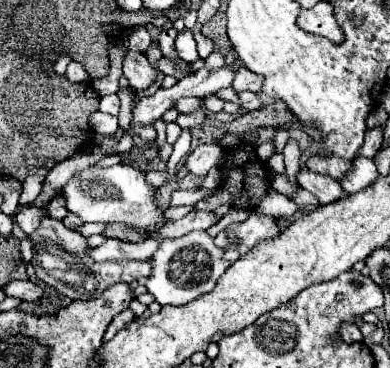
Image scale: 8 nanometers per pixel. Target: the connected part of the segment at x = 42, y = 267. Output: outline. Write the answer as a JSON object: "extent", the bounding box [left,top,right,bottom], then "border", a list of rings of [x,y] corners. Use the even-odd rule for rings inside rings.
{"extent":[31,215,151,301],"border":[[[41,215],[41,223],[39,229],[35,233],[31,233],[31,243],[33,243],[33,267],[35,267],[35,275],[51,285],[53,289],[57,289],[61,295],[69,297],[69,299],[81,299],[81,301],[89,301],[99,297],[107,287],[123,281],[123,283],[133,283],[139,277],[147,277],[151,273],[151,265],[149,261],[103,261],[103,263],[95,263],[87,253],[85,253],[85,237],[81,237],[77,231],[67,229],[61,221],[51,219],[49,215]],[[37,239],[49,239],[53,245],[57,245],[59,249],[39,249],[37,247]]]}

